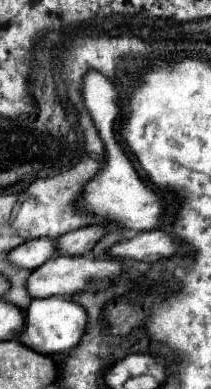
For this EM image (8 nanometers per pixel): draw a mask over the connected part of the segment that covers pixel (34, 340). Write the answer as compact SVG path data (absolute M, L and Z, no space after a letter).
M61 296L31 300L25 312L27 312L27 324L23 326L19 342L39 354L69 352L79 344L79 338L83 336L87 322L87 312L79 304L71 304L69 298L61 298Z

